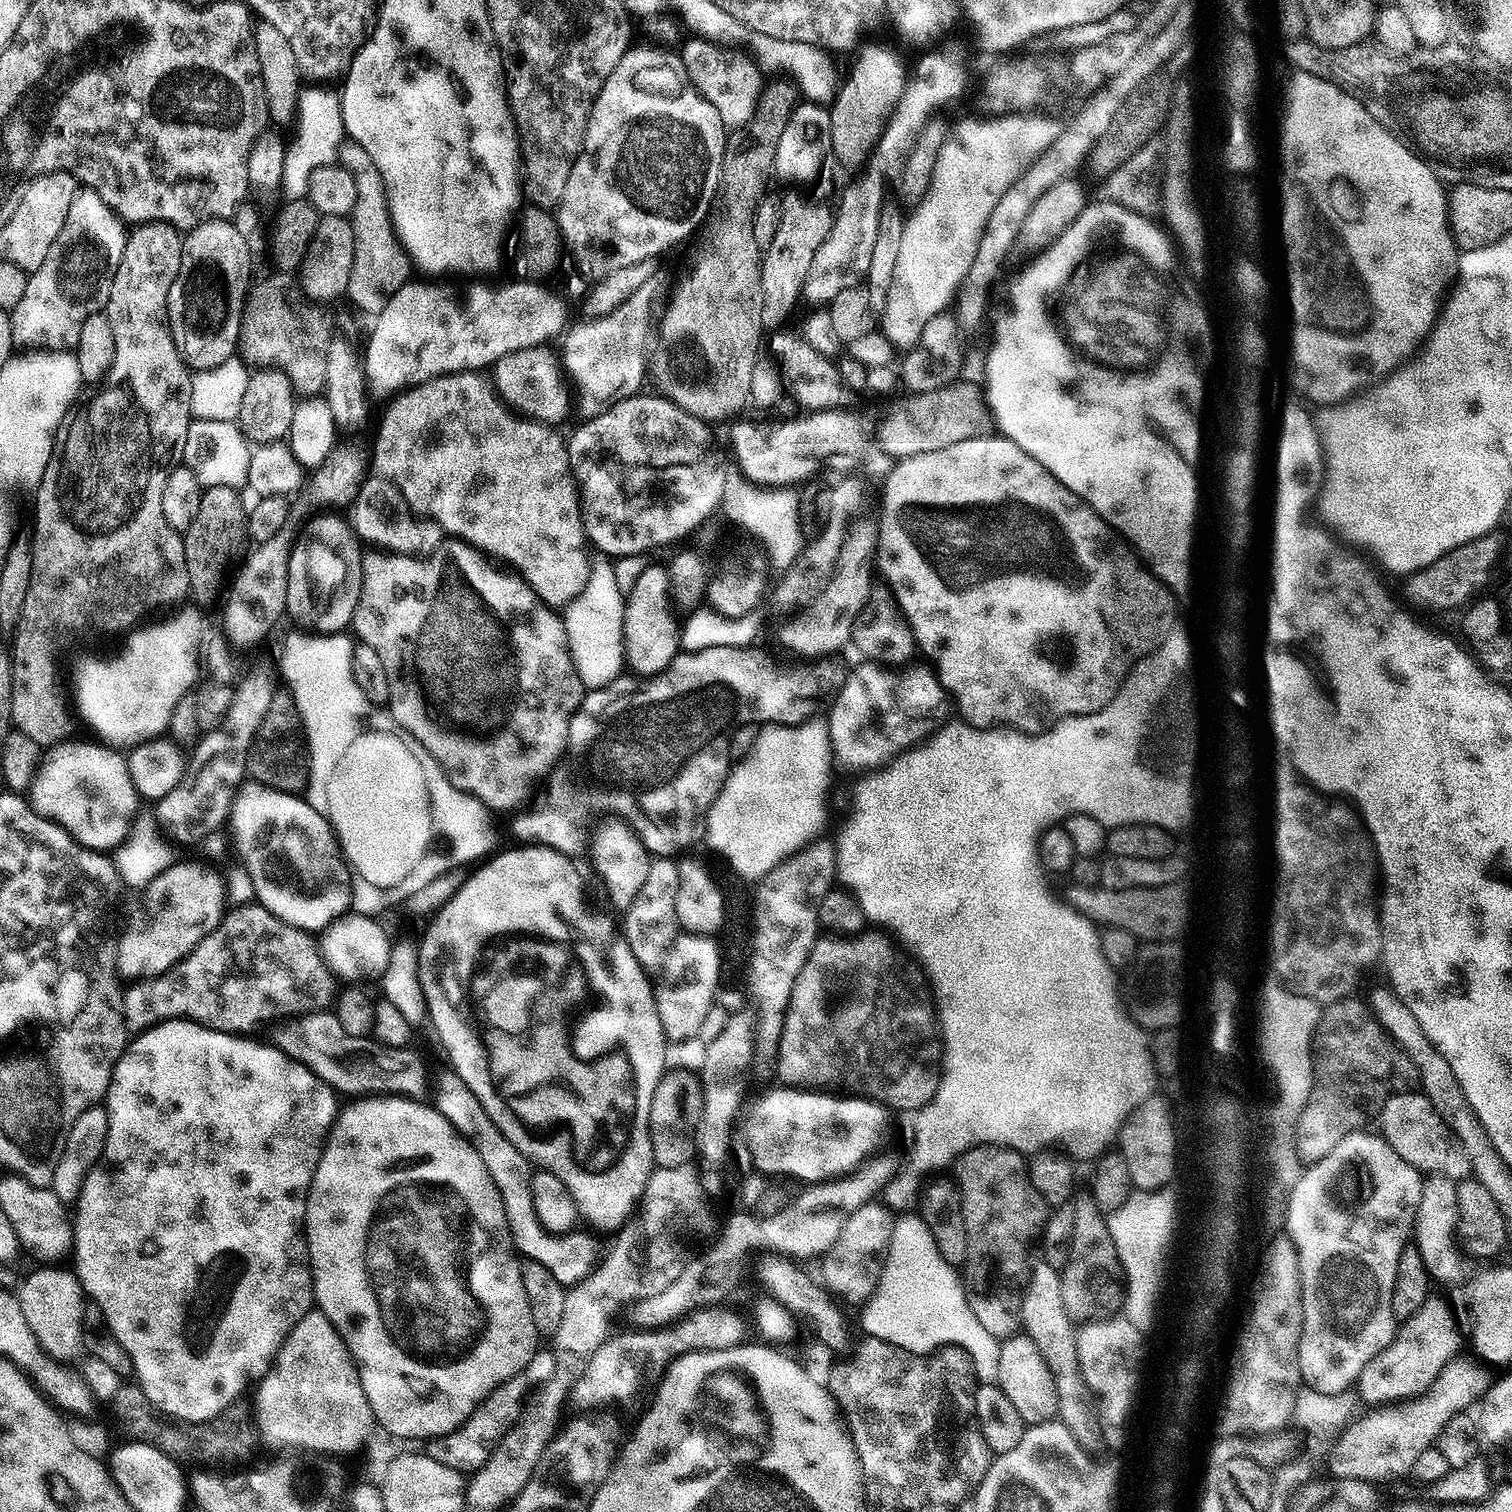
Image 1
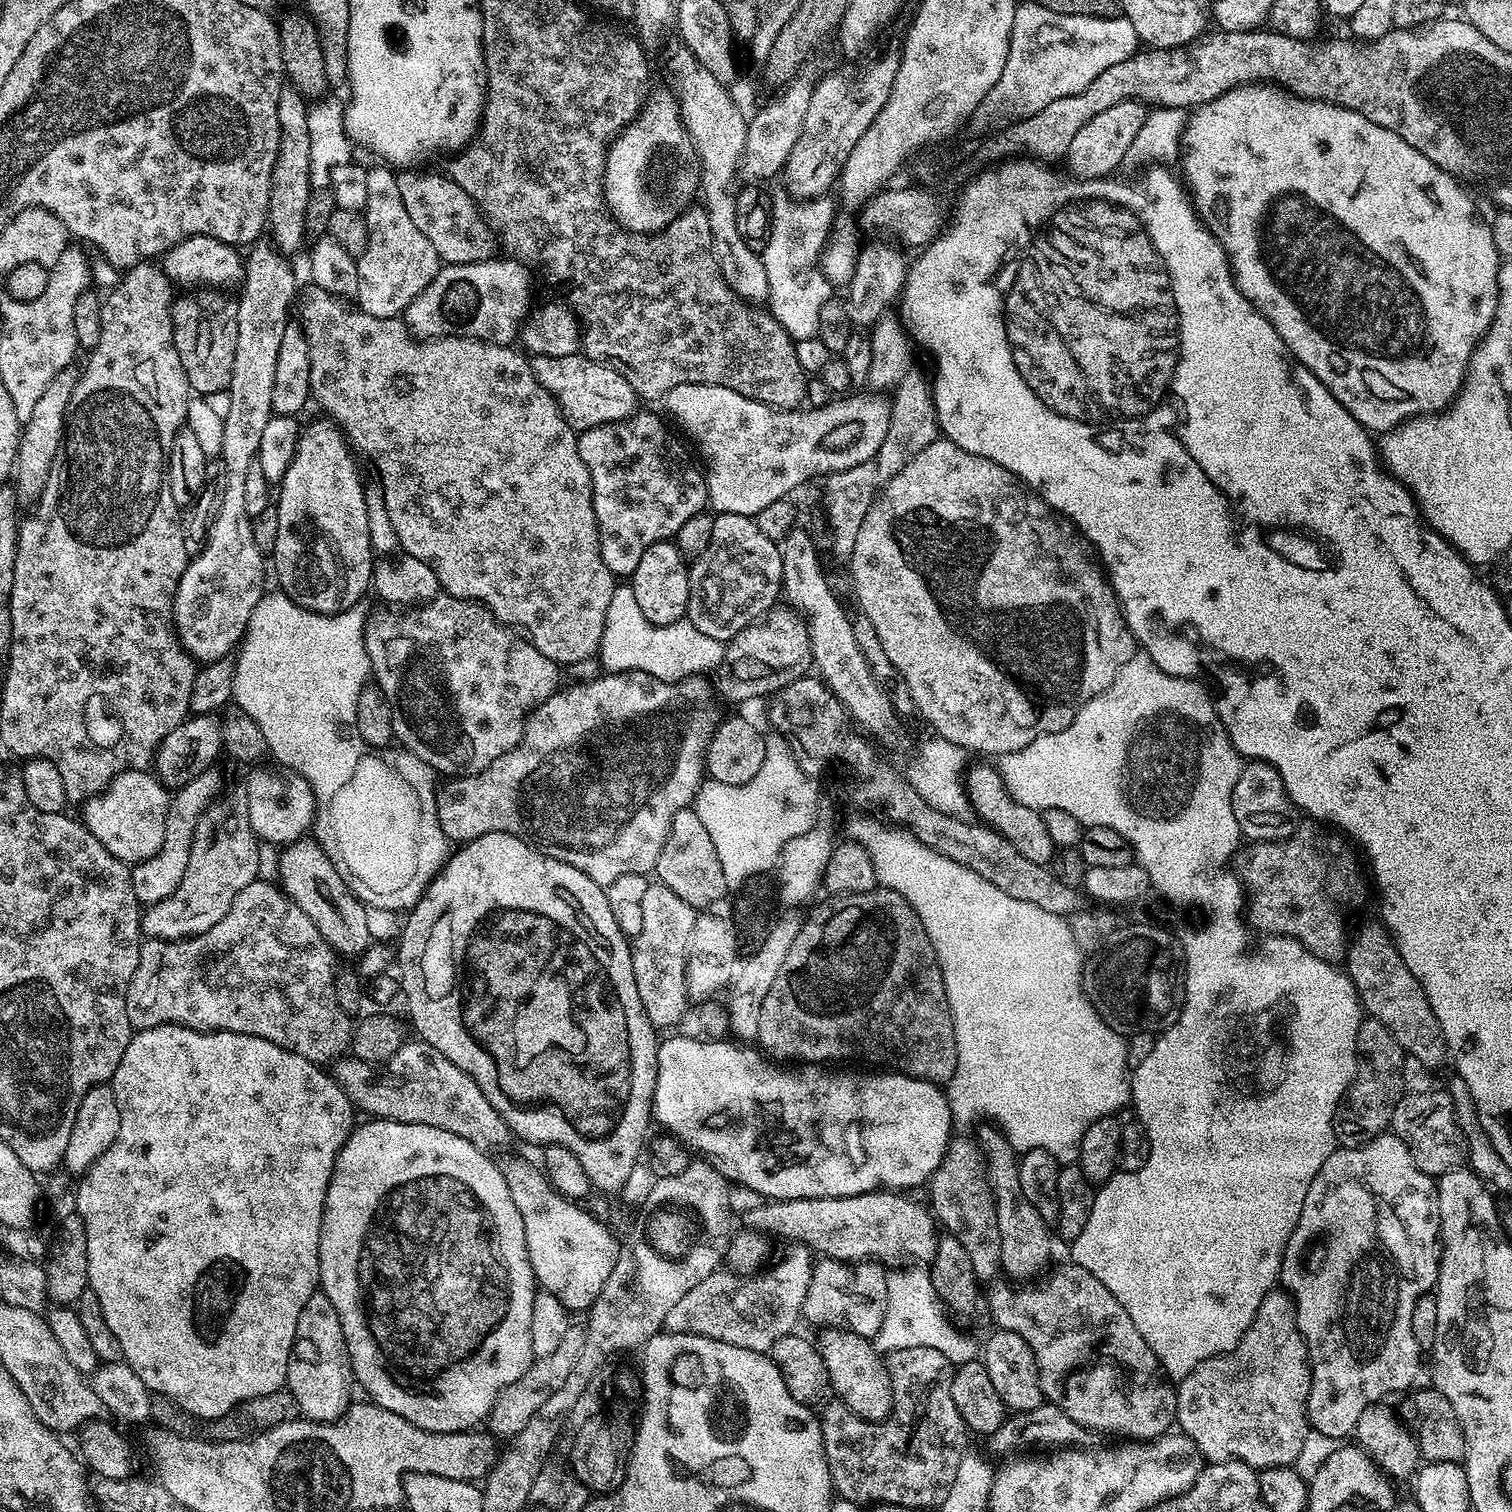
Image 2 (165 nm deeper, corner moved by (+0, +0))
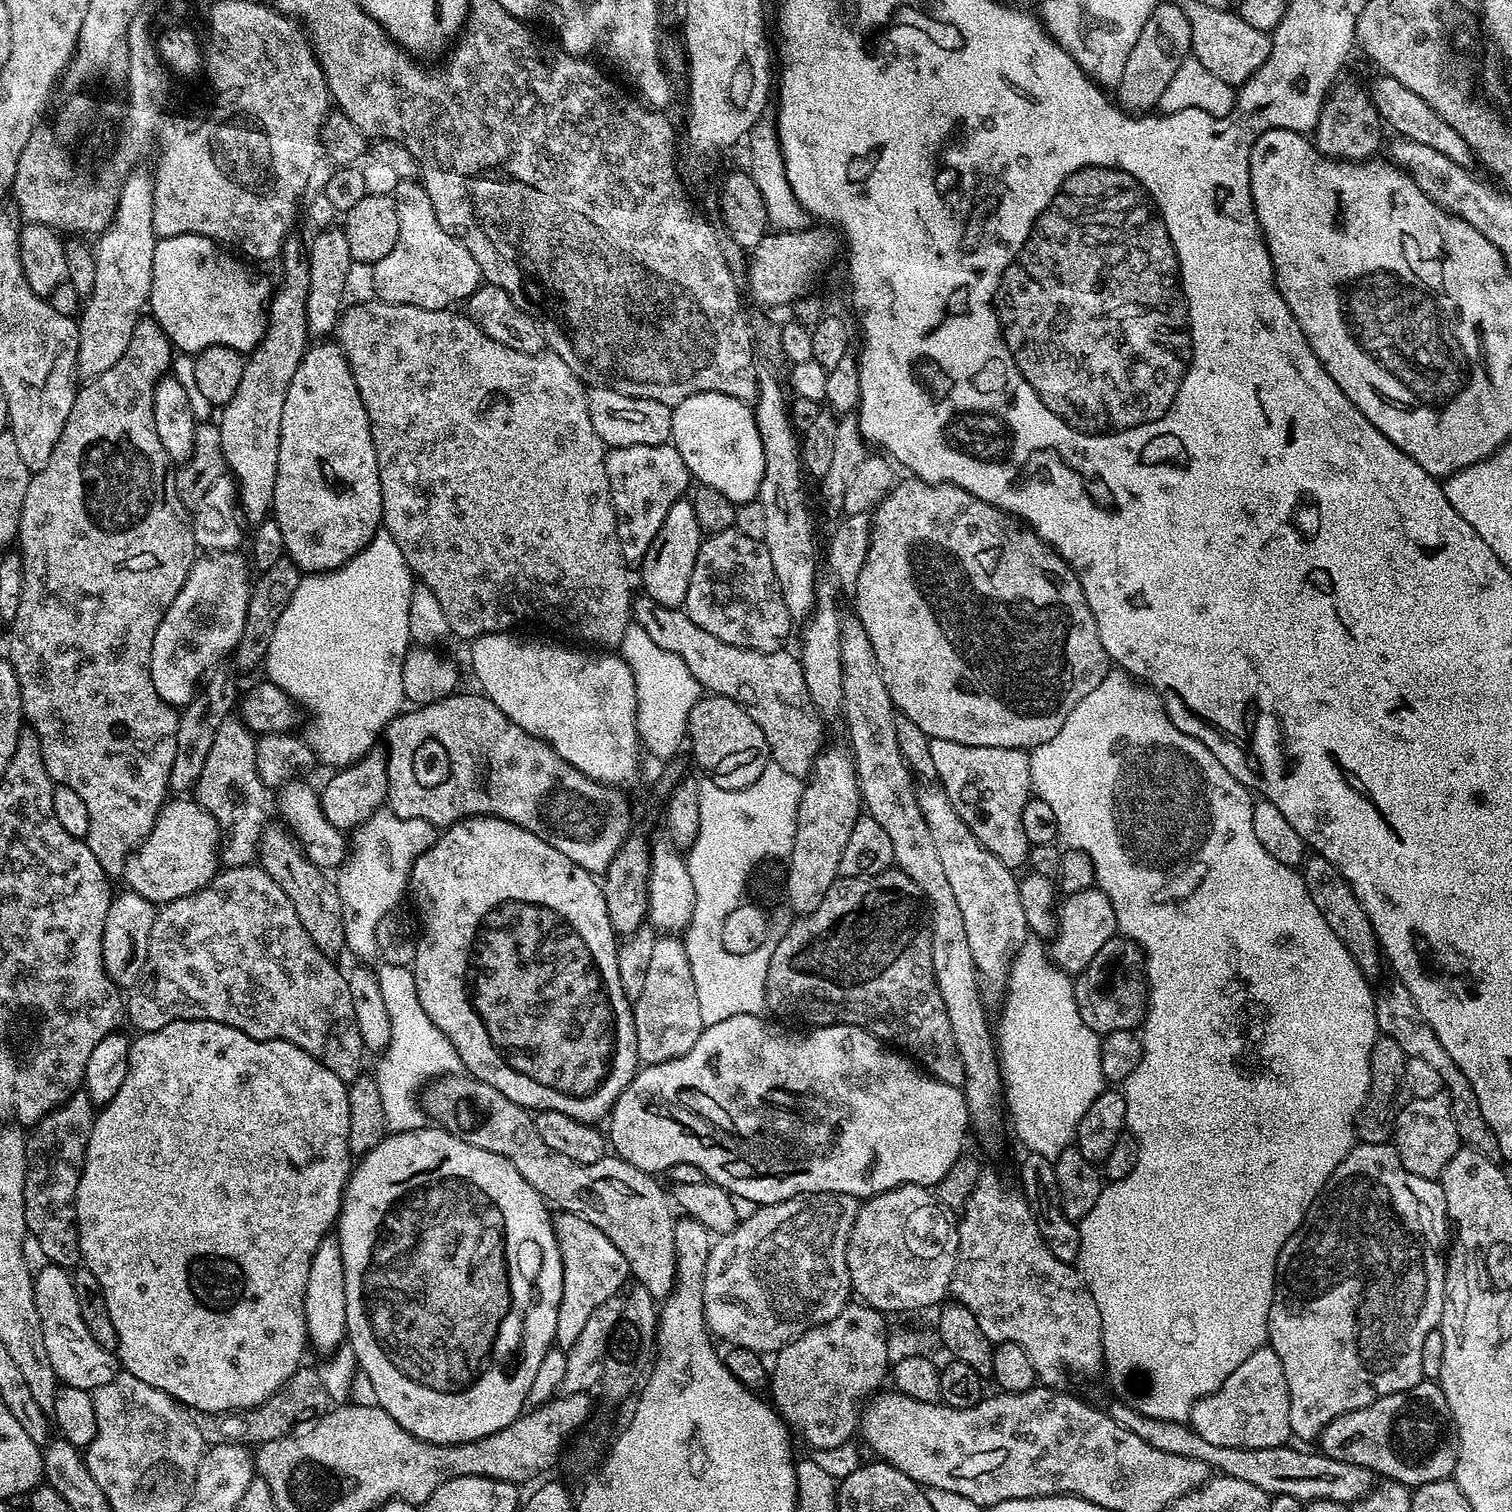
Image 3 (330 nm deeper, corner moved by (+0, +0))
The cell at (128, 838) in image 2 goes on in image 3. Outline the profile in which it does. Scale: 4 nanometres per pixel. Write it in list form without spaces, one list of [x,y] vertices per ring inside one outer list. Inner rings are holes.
[[[169,799],[160,809],[152,829],[133,848],[124,864],[123,883],[128,883],[125,885],[131,891],[157,906],[199,892],[213,883],[211,870],[204,868],[204,856],[217,851],[222,836],[212,815],[204,811],[195,799],[174,799],[178,800]]]

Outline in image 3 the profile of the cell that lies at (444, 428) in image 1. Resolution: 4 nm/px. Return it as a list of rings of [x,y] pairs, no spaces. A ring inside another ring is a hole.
[[[371,298],[372,300],[364,300],[361,304],[349,303],[347,307],[341,311],[338,317],[338,323],[334,329],[335,335],[338,337],[340,348],[344,352],[345,358],[348,360],[348,365],[352,371],[354,382],[358,386],[358,394],[362,398],[362,402],[366,406],[366,414],[370,422],[370,430],[372,431],[372,441],[376,447],[378,454],[378,478],[382,486],[382,510],[384,518],[382,521],[383,527],[388,533],[395,538],[398,546],[402,550],[402,554],[406,558],[409,568],[419,578],[419,581],[429,590],[434,592],[438,603],[445,615],[448,618],[448,623],[453,629],[461,628],[464,632],[472,632],[471,634],[483,634],[486,632],[498,632],[501,630],[515,629],[515,624],[524,624],[527,620],[541,620],[544,624],[549,624],[552,628],[568,627],[574,635],[580,640],[589,640],[589,645],[592,646],[616,646],[623,640],[630,621],[634,616],[634,591],[632,592],[632,576],[630,566],[624,561],[622,554],[622,546],[618,542],[618,530],[616,529],[616,507],[612,504],[612,491],[610,490],[610,482],[606,478],[606,445],[603,438],[598,434],[598,430],[594,430],[594,422],[590,420],[590,406],[588,405],[588,392],[582,381],[576,377],[576,372],[563,360],[560,356],[555,356],[551,350],[542,352],[523,352],[522,350],[514,350],[510,346],[506,346],[502,342],[498,342],[494,338],[490,338],[485,334],[476,323],[468,319],[467,315],[456,313],[456,310],[447,308],[439,308],[438,310],[426,310],[422,306],[410,306],[409,304],[391,304],[379,298]]]

